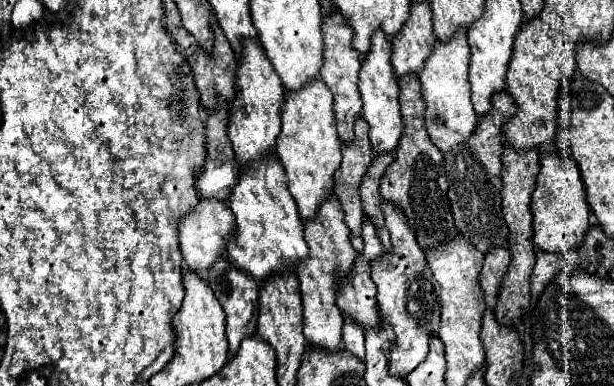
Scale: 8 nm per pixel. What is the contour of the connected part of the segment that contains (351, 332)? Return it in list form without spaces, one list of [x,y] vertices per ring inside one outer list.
[[[344,322],[342,338],[344,338],[344,350],[352,352],[358,360],[364,360],[364,334],[362,334],[362,330],[358,330],[358,326],[350,326],[350,322]]]

